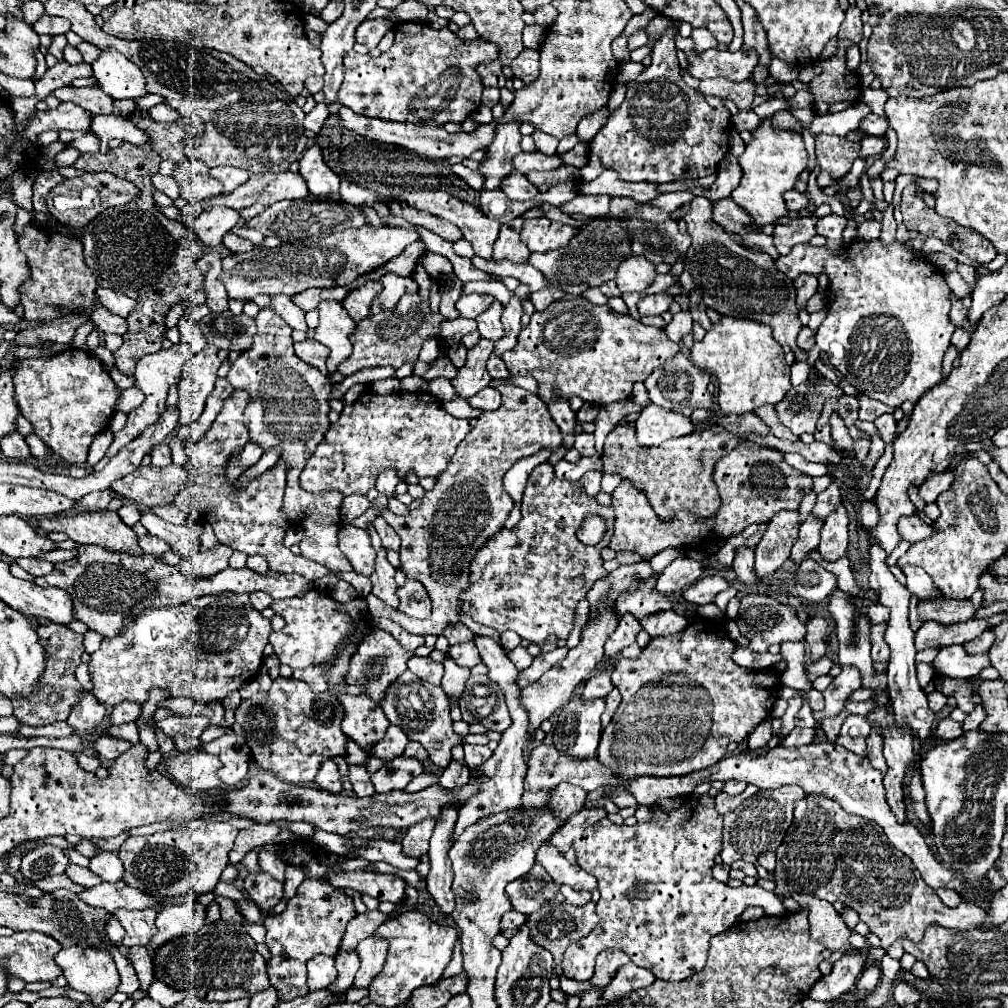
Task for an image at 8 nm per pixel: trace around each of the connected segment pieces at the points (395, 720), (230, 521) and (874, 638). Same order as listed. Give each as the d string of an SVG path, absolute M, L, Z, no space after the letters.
M395 681L387 689L383 711L391 725L401 727L401 731L409 739L419 741L429 751L429 759L433 761L433 765L437 765L439 769L447 769L447 765L451 763L451 749L455 745L461 745L463 737L453 731L453 719L449 717L449 711L451 711L449 699L447 699L447 693L443 691L443 687L423 683L423 681L415 681L415 683L397 683Z
M233 391L211 427L207 429L205 437L194 443L188 441L185 452L188 457L185 469L189 473L185 489L175 497L175 505L187 513L189 523L209 523L219 539L219 543L227 543L229 547L243 551L247 555L263 555L269 563L271 571L277 573L299 573L311 581L317 581L325 575L331 575L327 567L313 563L301 555L291 553L283 545L285 529L291 525L291 519L283 513L283 491L285 491L285 477L287 477L287 463L277 461L269 467L263 475L249 481L249 485L241 491L235 491L239 485L225 477L225 469L231 463L235 453L241 453L243 447L251 441L249 431L243 423L243 411L251 395L247 391Z
M885 623L879 625L871 625L871 657L873 661L887 661L889 659L889 651L887 651L887 643L883 639L883 631L885 631Z

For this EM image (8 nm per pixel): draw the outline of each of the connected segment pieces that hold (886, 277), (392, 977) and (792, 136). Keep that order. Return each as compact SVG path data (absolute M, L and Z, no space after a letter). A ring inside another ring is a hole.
M879 239L853 241L839 251L829 251L827 247L813 247L811 243L805 243L791 249L787 257L777 257L775 267L789 279L795 279L801 273L815 277L825 273L829 277L829 309L815 335L815 345L819 351L827 353L831 365L855 389L885 405L899 407L903 401L917 403L929 387L941 381L941 361L955 331L955 325L949 321L951 289L945 283L943 271L935 267L925 255L909 251L899 241L891 243L891 247L883 247Z
M405 911L399 917L383 923L375 937L389 941L389 953L383 971L369 985L369 999L377 1005L399 1007L405 1003L417 987L437 983L443 977L447 963L451 961L453 947L457 941L457 931L453 927L443 927L433 923L421 911Z
M765 117L761 119L761 125L751 131L751 141L745 145L745 151L737 159L743 177L739 187L731 193L731 199L755 219L755 225L751 229L761 229L765 223L773 223L775 219L785 217L787 209L783 193L795 187L799 173L807 167L807 151L803 145L803 137L797 131L775 129L771 117Z

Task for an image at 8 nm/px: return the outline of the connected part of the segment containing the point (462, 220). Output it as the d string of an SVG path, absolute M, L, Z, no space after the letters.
M399 189L395 195L389 197L389 201L397 201L397 203L407 203L419 211L429 211L431 215L435 217L441 217L441 219L447 219L451 221L453 225L457 225L463 233L463 237L473 245L475 249L475 255L477 257L491 257L491 249L493 249L493 243L497 239L497 233L499 233L499 227L501 223L495 223L495 219L489 219L487 215L483 215L483 211L479 211L477 207L469 205L469 203L463 203L455 197L451 197L447 191L443 189Z

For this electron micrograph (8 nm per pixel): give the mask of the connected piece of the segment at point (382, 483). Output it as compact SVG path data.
M387 469L387 471L383 471L383 473L379 475L375 487L377 487L379 493L385 493L387 497L395 497L395 485L397 485L399 481L401 481L399 475L395 475L395 471Z

